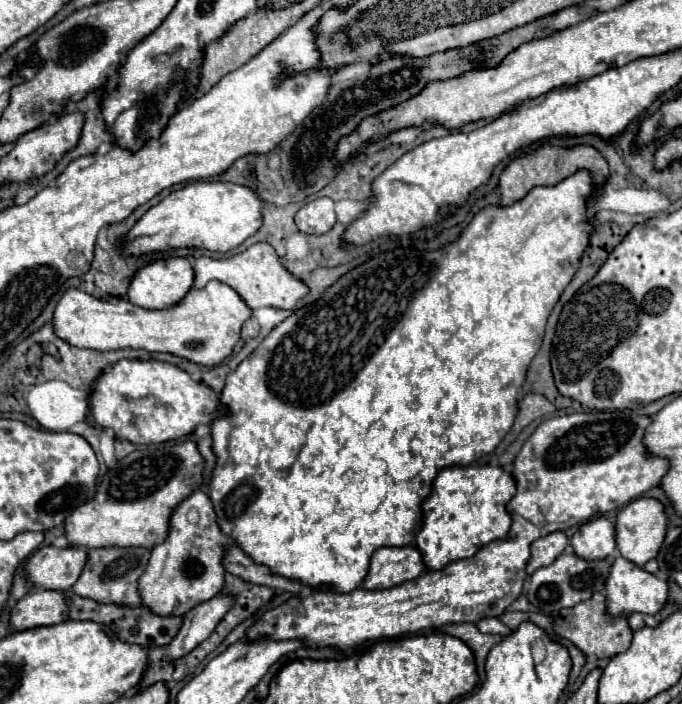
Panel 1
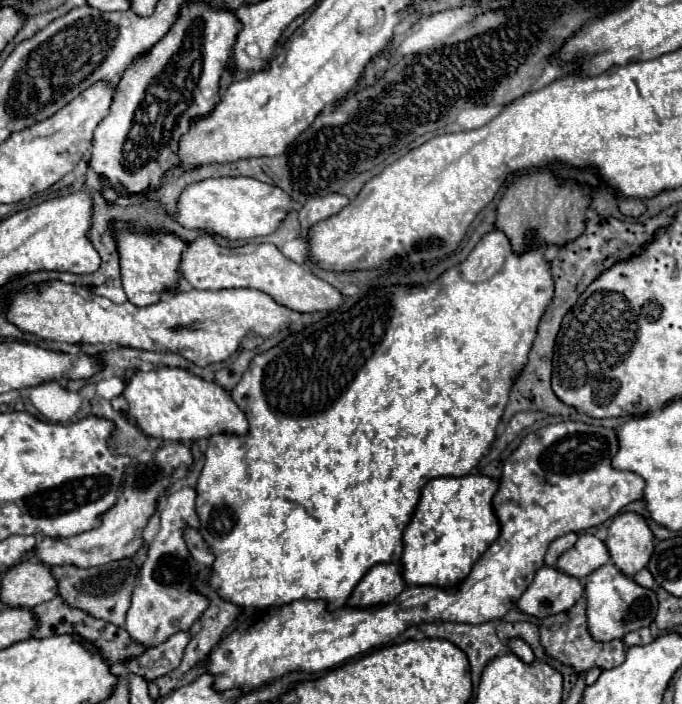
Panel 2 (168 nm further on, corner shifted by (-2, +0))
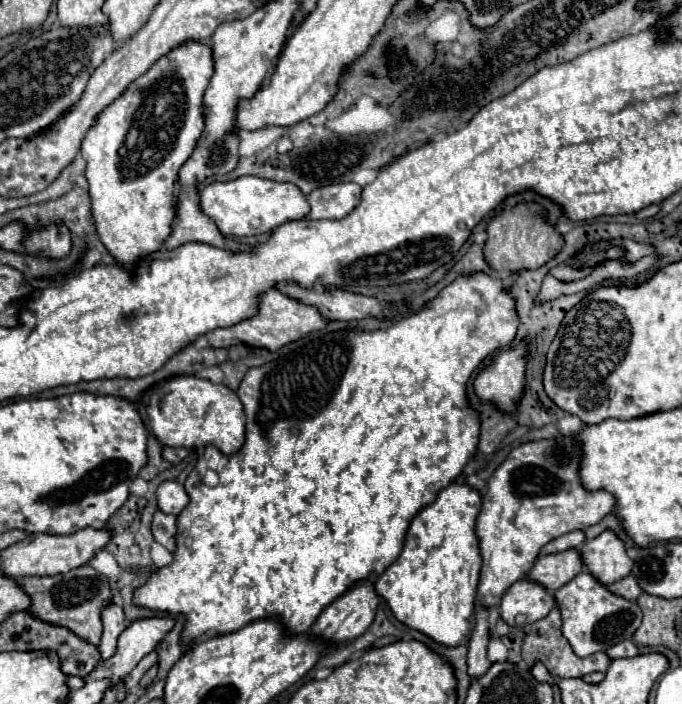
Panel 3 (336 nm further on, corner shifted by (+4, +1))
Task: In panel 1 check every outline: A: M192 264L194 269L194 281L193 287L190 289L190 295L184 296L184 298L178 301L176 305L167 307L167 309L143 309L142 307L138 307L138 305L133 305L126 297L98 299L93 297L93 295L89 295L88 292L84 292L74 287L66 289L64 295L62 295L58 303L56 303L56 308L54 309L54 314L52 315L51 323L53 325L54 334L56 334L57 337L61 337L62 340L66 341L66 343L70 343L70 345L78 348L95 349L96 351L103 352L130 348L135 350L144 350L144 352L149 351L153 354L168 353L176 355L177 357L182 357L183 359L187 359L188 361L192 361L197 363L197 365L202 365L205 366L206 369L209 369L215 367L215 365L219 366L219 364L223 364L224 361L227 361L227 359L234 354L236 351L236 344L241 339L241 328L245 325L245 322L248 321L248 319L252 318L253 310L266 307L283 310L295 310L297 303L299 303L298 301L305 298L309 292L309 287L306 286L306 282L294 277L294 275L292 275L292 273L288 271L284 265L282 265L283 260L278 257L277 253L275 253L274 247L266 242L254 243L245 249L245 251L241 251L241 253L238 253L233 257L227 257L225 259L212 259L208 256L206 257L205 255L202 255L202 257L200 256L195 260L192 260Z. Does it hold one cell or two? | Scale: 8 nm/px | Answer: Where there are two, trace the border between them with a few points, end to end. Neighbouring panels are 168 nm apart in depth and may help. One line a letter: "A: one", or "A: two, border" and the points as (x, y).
A: two, border (193, 285), (195, 288), (200, 288), (210, 280), (219, 280), (227, 284), (252, 310)

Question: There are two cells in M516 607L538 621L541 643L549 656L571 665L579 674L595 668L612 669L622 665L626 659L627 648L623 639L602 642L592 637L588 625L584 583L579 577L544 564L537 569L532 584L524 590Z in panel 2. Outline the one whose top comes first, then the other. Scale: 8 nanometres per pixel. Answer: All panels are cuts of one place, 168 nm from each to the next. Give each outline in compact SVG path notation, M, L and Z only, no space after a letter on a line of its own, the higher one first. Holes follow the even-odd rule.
M544 564L537 569L532 584L524 590L516 607L539 621L568 611L583 596L585 588L582 579Z
M581 597L575 605L560 614L551 615L544 620L539 620L540 637L543 647L554 659L571 665L579 674L599 668L601 670L612 669L622 665L626 659L626 645L623 639L614 639L608 642L597 641L589 631L587 618L587 598Z

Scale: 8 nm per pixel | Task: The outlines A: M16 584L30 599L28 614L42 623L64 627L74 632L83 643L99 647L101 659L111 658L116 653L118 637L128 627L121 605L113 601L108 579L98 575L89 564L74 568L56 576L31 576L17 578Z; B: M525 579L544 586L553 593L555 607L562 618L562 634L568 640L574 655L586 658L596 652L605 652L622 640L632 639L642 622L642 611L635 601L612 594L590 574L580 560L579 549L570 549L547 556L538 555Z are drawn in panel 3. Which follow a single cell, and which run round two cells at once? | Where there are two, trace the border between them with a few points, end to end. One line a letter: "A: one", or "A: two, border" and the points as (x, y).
A: two, border (112, 601), (110, 600), (105, 604), (98, 613), (102, 626), (99, 646)
B: two, border (583, 569), (567, 582), (552, 592)

